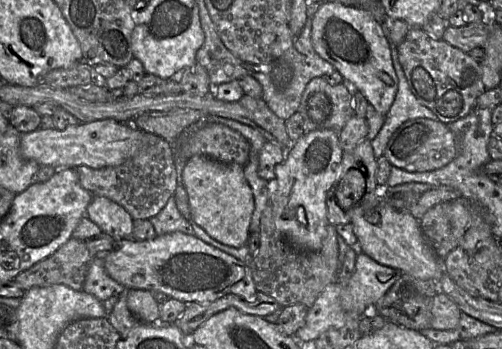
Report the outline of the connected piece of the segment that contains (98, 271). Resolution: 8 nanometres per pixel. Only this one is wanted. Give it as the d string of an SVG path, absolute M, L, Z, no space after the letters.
M104 256L92 258L83 284L83 291L104 301L117 297L124 289L123 285L111 278L104 267Z

